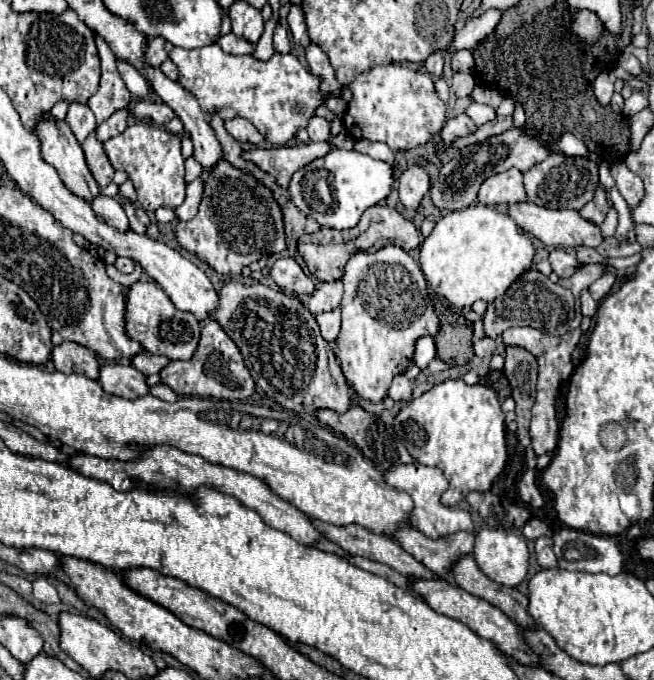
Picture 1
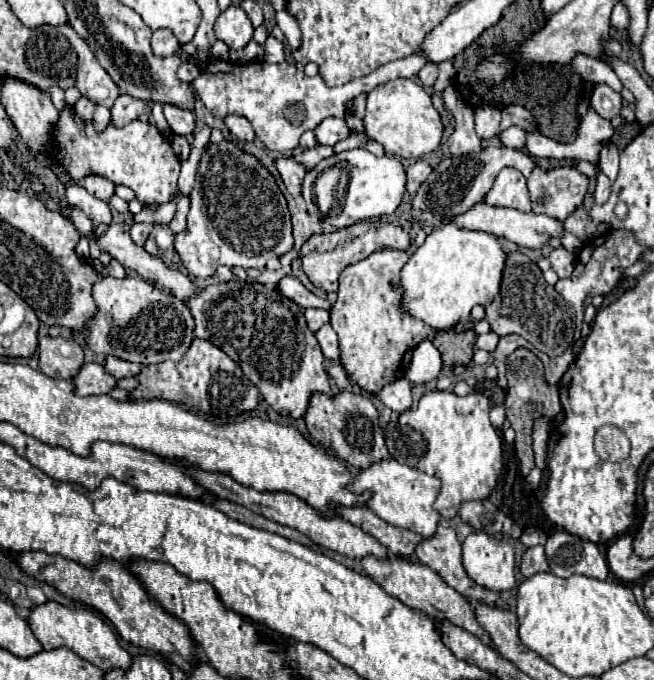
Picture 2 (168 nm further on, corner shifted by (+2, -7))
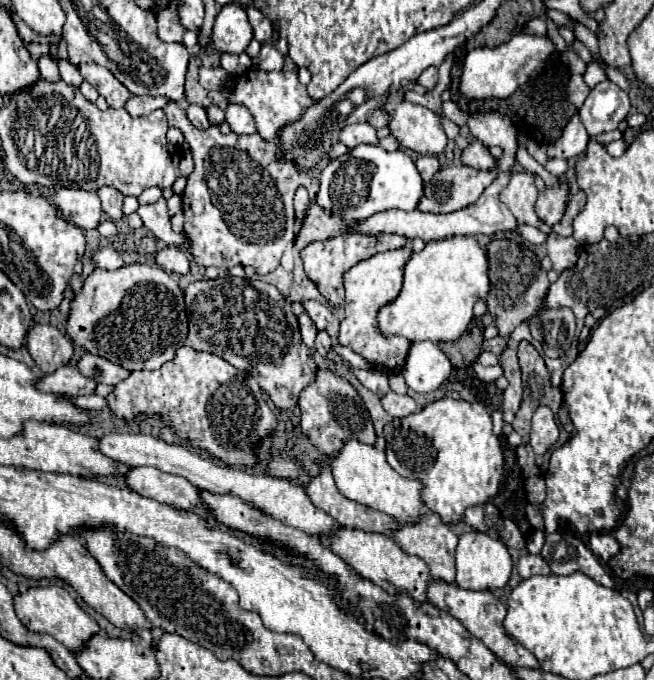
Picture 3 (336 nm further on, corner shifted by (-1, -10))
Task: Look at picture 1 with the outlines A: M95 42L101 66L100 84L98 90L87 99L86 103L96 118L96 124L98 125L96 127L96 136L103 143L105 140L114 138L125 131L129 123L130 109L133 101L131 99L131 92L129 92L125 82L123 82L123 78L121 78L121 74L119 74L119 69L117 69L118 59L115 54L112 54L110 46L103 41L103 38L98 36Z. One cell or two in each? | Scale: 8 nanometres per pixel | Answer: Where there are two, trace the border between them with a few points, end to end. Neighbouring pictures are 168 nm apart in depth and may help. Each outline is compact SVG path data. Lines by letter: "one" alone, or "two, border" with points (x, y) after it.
A: two, border (130, 107), (123, 106), (117, 109), (98, 125)

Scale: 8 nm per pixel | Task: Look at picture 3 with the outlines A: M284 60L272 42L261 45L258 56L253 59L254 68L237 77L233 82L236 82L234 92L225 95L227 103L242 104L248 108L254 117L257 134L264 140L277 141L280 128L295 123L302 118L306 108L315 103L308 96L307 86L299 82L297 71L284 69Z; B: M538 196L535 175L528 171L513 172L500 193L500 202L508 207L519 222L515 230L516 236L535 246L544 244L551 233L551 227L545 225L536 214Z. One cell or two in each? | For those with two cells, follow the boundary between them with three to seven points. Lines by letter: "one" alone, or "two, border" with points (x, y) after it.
A: two, border (254, 68), (266, 70), (283, 69)
B: two, border (519, 223), (532, 225), (547, 234)

